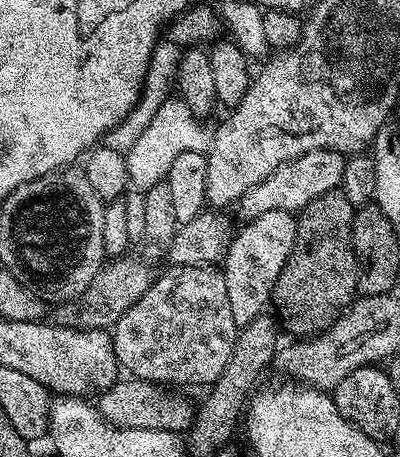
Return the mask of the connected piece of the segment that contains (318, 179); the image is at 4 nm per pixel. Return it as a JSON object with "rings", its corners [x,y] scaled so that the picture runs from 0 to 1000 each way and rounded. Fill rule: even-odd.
{"rings":[[[773,330],[720,350],[660,396],[650,396],[650,405],[630,405],[630,414],[620,414],[620,422],[605,427],[590,446],[598,481],[623,484],[650,475],[650,466],[670,466],[680,457],[743,466],[783,435],[800,431],[800,422],[848,416],[865,350],[868,341],[853,339],[845,330]]]}

